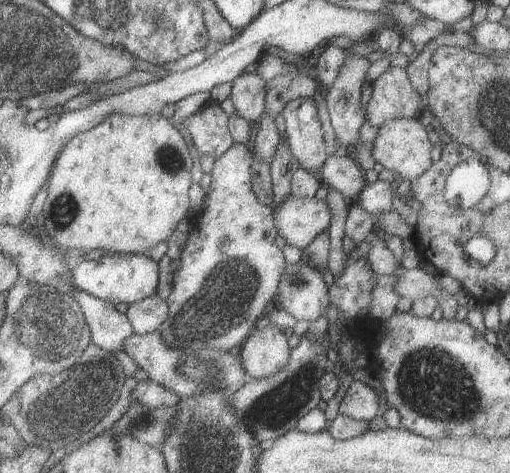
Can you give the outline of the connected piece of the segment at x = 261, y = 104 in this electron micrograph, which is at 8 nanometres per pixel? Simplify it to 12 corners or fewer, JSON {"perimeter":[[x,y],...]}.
{"perimeter":[[255,67],[234,80],[238,114],[255,123],[267,112],[268,80]]}

